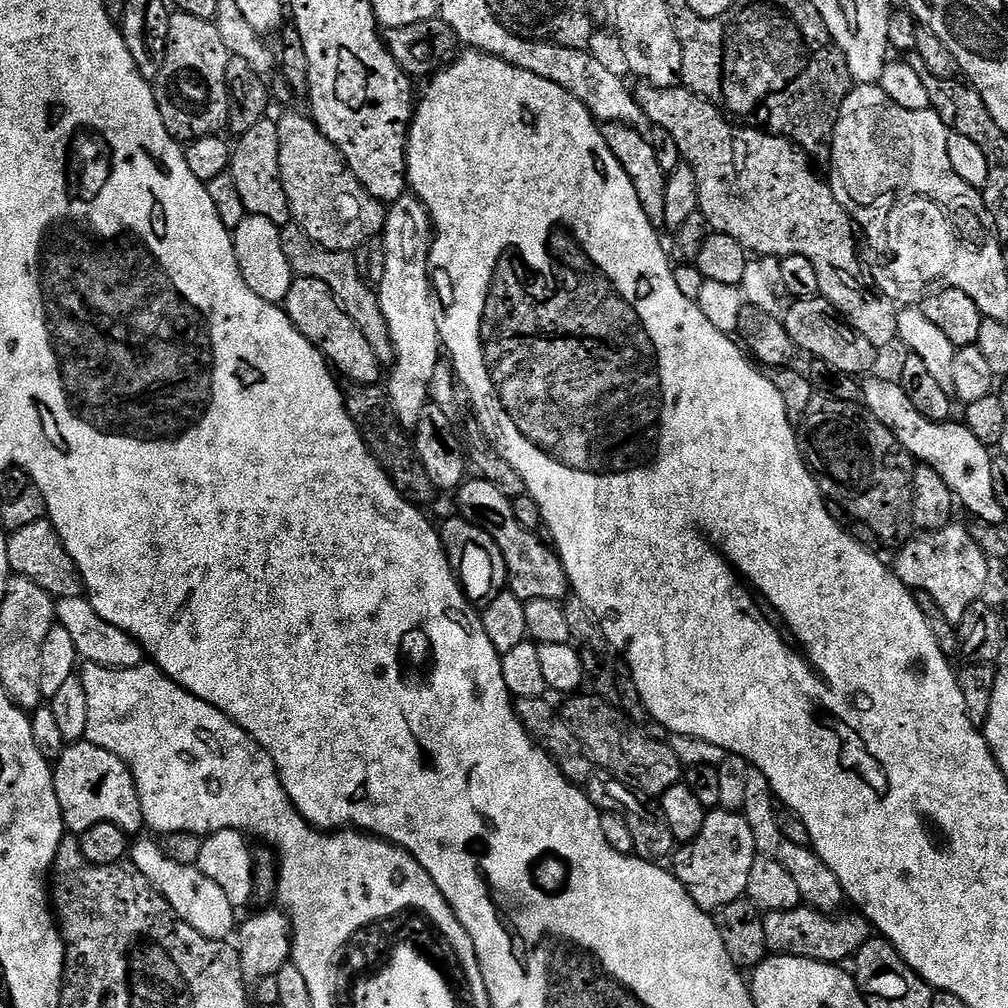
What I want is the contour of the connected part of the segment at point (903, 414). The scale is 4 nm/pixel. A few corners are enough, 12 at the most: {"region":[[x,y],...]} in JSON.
{"region":[[877,378],[862,404],[913,461],[942,474],[963,511],[1003,525],[993,457],[963,423],[936,423],[900,383]]}

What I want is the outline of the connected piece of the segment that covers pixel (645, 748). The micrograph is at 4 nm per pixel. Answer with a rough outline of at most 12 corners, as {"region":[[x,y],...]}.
{"region":[[591,694],[562,718],[601,773],[641,797],[681,783],[667,742]]}

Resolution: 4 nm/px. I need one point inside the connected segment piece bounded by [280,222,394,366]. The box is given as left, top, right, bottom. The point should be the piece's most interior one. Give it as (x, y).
(339, 270)

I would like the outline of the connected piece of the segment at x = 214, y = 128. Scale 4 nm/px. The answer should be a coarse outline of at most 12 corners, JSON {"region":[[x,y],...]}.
{"region":[[171,13],[154,81],[175,140],[225,131],[229,52],[213,21]]}

